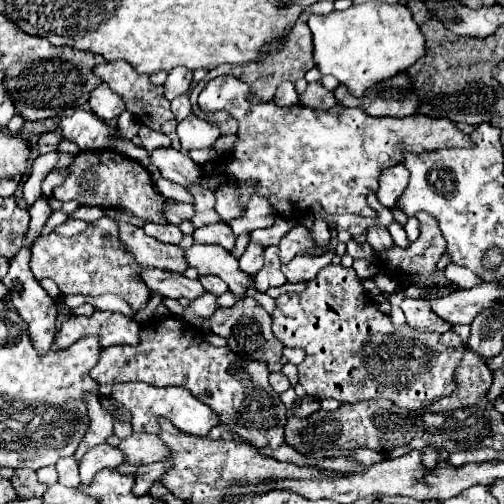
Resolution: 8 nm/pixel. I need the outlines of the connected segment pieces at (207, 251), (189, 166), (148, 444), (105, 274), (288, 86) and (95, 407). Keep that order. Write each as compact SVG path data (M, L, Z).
M193 244L191 248L185 248L185 262L195 268L199 276L219 276L237 298L245 298L251 278L241 272L237 258L233 258L229 250L219 248L217 244Z
M157 148L149 152L149 160L161 172L161 176L171 182L177 182L181 186L201 182L199 166L189 156L183 156L173 148Z
M139 432L139 434L131 434L129 438L123 438L117 448L123 452L125 462L133 466L161 462L167 458L167 448L163 448L159 436L147 432Z
M109 216L99 218L89 224L85 232L71 238L51 232L49 236L35 240L29 266L35 278L51 278L59 286L61 294L117 294L123 296L133 310L141 310L151 298L151 290L139 278L139 264L129 252L123 252L123 246L115 236L115 222Z
M283 82L279 88L277 88L277 94L273 98L275 104L279 106L293 106L293 104L299 104L299 96L295 92L295 86L291 82Z
M87 394L85 402L87 402L89 428L75 452L77 460L79 460L79 456L83 456L83 452L87 452L87 448L93 448L95 444L105 442L107 436L113 434L113 416L109 416L109 412L99 404L99 398L93 394Z

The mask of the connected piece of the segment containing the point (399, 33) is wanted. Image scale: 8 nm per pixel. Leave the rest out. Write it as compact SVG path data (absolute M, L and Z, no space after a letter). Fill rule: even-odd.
M365 2L343 12L333 10L327 16L311 14L309 28L315 46L315 66L321 74L335 76L353 96L363 96L371 84L403 72L425 52L425 36L411 18L409 8L403 4Z

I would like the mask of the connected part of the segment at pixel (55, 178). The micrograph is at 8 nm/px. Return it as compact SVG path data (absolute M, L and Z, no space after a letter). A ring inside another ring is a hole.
M51 170L51 172L47 174L47 178L43 180L41 194L43 194L43 196L51 196L51 190L53 190L61 180L63 180L63 174L61 174L61 172L57 172L57 170Z

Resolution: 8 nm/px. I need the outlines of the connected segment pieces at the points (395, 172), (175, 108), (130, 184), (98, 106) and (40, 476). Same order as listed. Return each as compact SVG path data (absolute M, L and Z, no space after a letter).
M403 164L385 168L379 176L379 190L377 190L379 202L387 208L393 208L397 204L399 196L405 192L407 182L409 182L409 172Z
M183 94L183 96L179 96L177 100L173 100L173 102L171 102L171 112L175 114L175 118L177 118L177 120L183 120L183 118L191 112L189 96L187 96L187 94Z
M91 150L91 152L79 152L69 166L69 174L53 190L53 198L61 202L77 200L81 206L101 206L101 208L117 208L117 210L129 210L139 218L151 220L151 222L167 222L161 214L163 196L153 188L149 172L135 160L115 152L115 150Z
M99 84L89 98L89 106L91 112L97 114L101 120L113 120L119 118L121 112L125 112L125 104L123 98L119 94L115 94L107 84Z
M47 466L47 468L39 470L39 472L37 472L37 480L39 480L39 482L43 482L45 486L55 484L55 482L57 482L57 472L55 472L55 466Z

